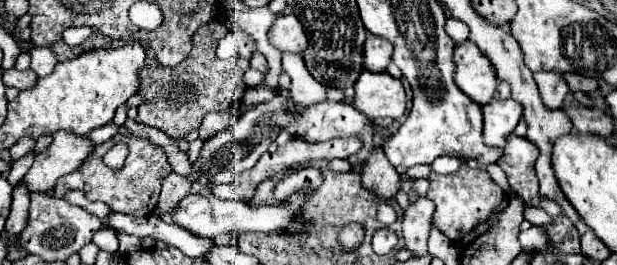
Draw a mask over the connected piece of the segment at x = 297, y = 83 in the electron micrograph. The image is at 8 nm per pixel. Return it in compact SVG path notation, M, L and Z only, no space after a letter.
M283 53L283 69L291 77L291 97L299 107L311 107L327 99L327 89L311 77L301 55Z

